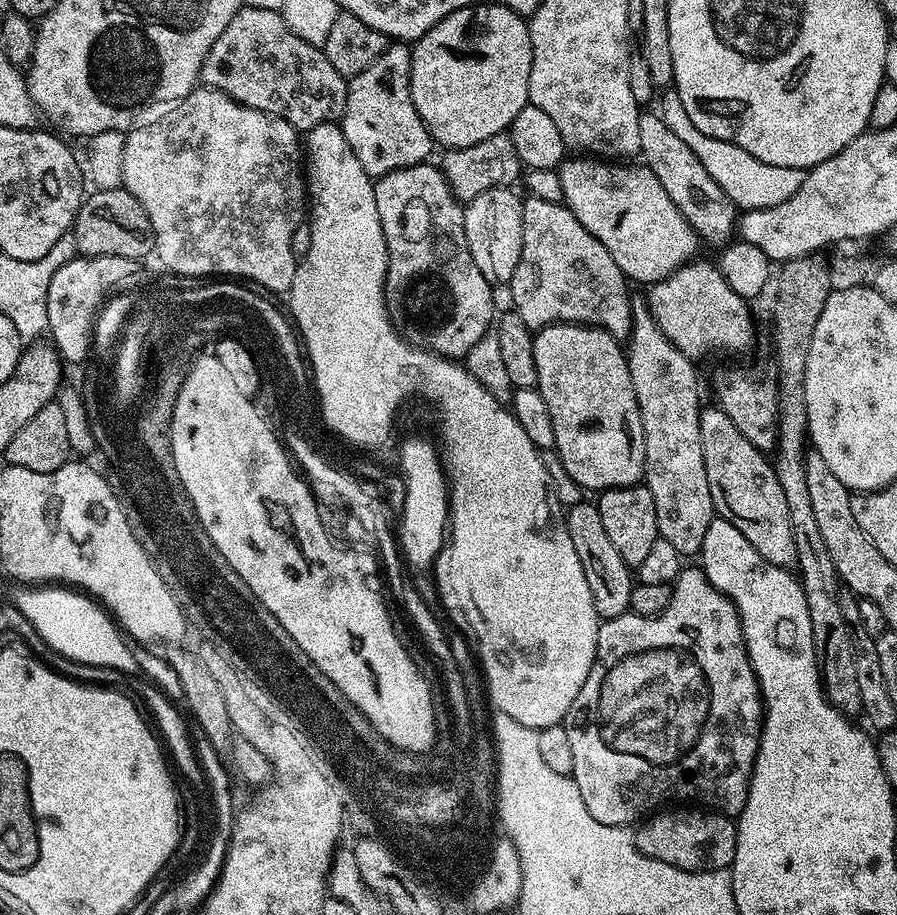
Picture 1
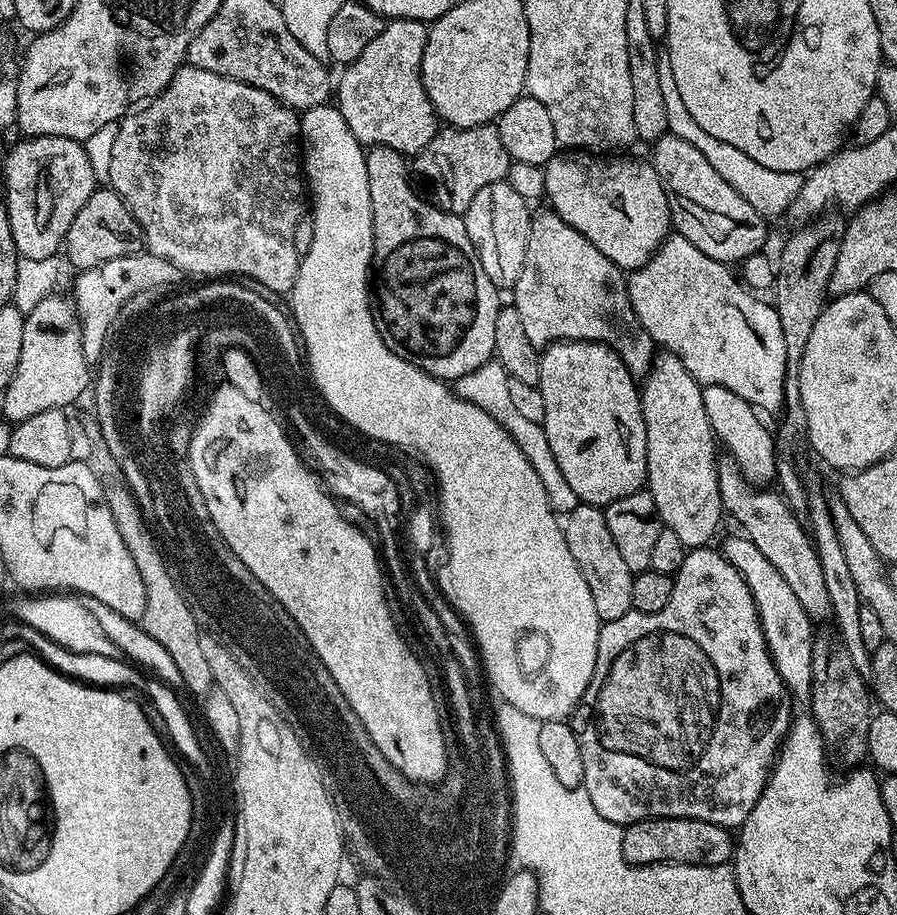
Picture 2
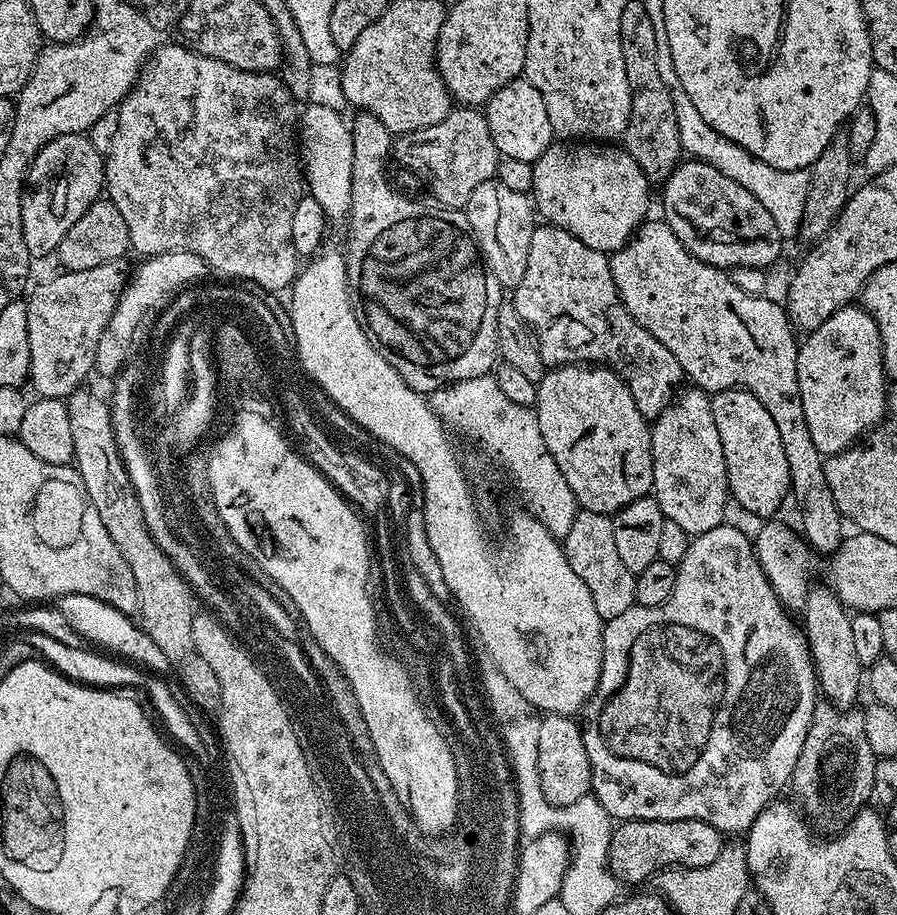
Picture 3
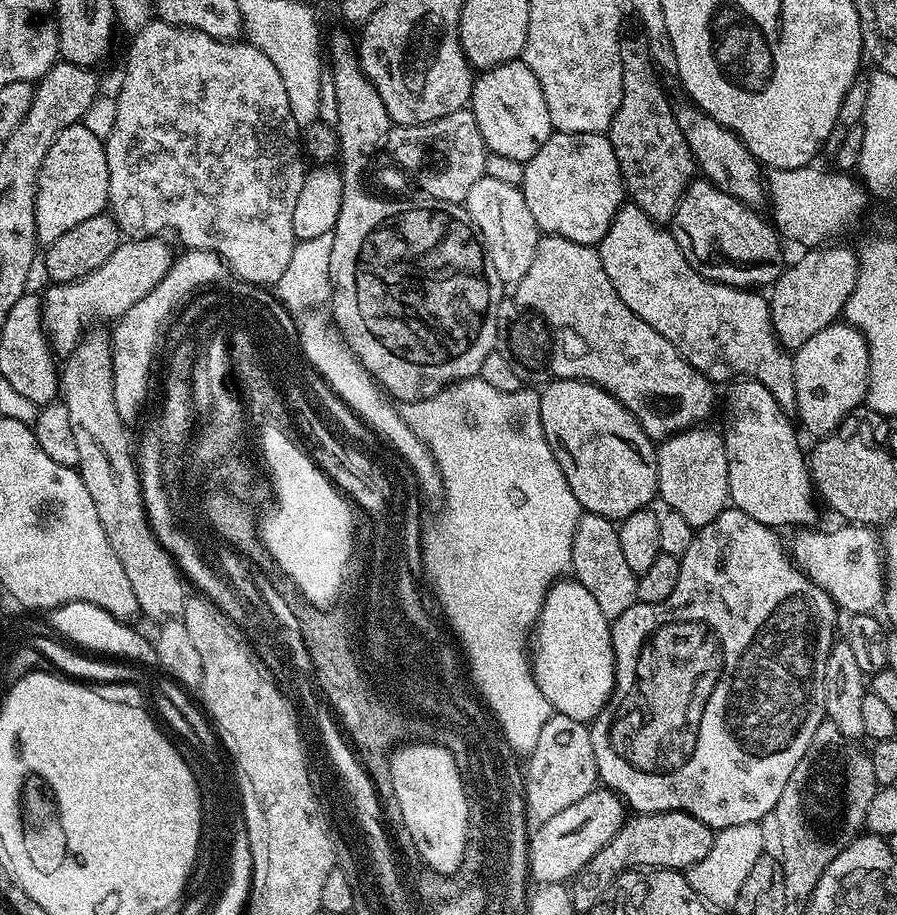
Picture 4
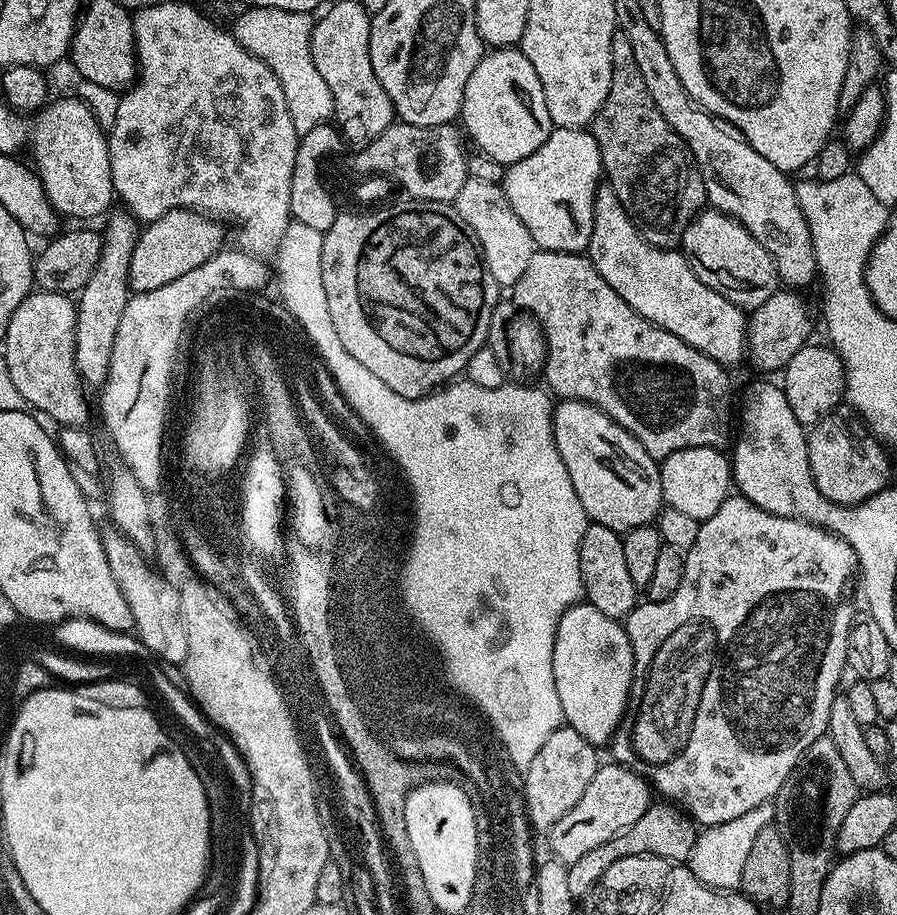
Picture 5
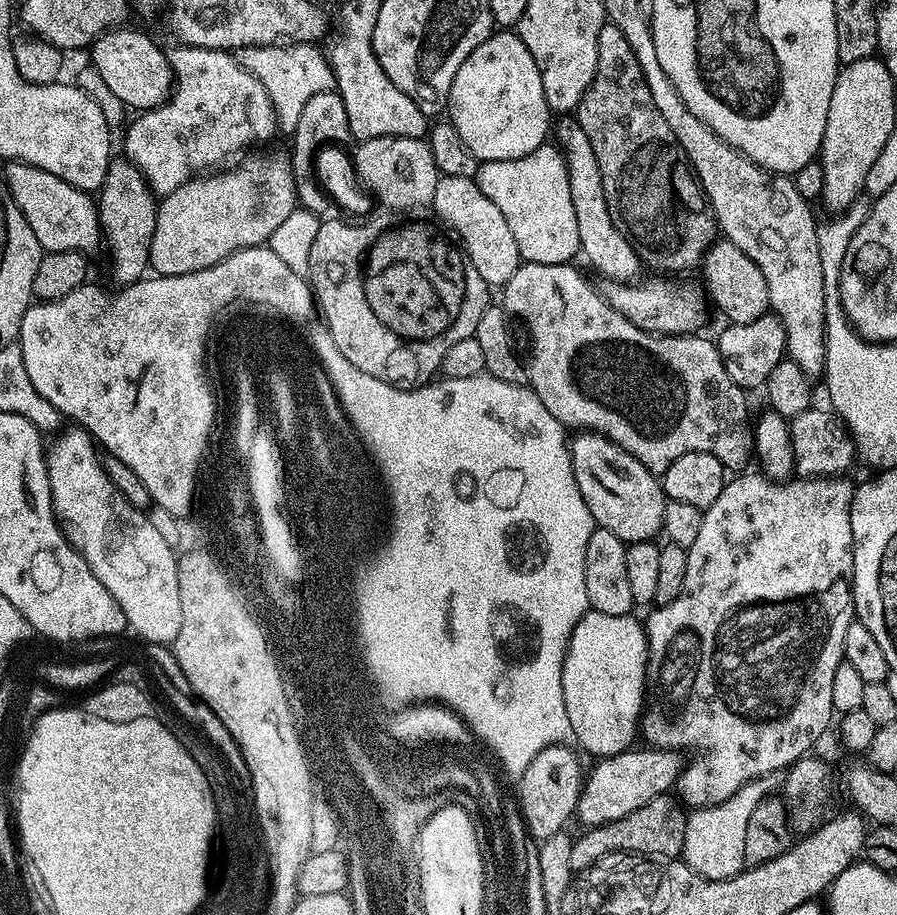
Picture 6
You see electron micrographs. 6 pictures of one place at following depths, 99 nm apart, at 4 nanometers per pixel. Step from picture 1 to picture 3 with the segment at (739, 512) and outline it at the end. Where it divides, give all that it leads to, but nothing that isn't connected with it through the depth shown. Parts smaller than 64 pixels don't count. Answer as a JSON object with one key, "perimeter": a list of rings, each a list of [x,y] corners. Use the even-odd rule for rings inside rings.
{"perimeter":[[[821,582],[817,588],[816,585],[809,587],[802,609],[802,624],[808,638],[808,648],[812,651],[812,662],[816,665],[816,683],[819,691],[823,695],[825,692],[828,695],[825,697],[838,707],[851,708],[857,703],[855,700],[860,696],[860,688],[862,692],[862,685],[866,680],[866,665],[858,662],[858,650],[854,647],[854,630],[850,627],[852,616],[844,609],[844,604],[839,599],[843,600],[827,583]]]}

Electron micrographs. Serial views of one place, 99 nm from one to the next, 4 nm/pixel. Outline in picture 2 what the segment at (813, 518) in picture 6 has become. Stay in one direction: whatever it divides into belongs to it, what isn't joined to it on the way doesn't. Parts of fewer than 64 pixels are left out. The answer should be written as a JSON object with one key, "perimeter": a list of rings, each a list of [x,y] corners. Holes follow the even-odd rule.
{"perimeter":[[[712,546],[688,551],[673,579],[670,602],[666,602],[662,610],[654,614],[633,610],[622,614],[622,618],[601,623],[594,674],[590,678],[590,686],[584,691],[582,703],[570,717],[570,723],[578,738],[578,746],[582,750],[584,771],[582,787],[590,796],[590,802],[594,802],[594,810],[598,810],[602,818],[627,826],[639,820],[651,820],[653,816],[677,816],[714,822],[714,826],[722,826],[729,830],[739,829],[740,825],[746,822],[746,818],[750,818],[750,810],[754,810],[762,790],[768,784],[772,765],[776,763],[780,745],[784,743],[794,719],[793,697],[788,687],[784,685],[784,679],[778,674],[776,664],[768,652],[764,633],[750,586],[746,586],[742,574],[731,564],[723,551],[716,549],[715,552]]]}

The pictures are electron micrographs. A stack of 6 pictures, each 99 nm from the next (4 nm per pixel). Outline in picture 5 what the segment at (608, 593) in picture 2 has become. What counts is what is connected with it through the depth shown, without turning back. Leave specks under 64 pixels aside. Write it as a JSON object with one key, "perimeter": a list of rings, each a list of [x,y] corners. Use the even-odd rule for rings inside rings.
{"perimeter":[[[589,523],[580,543],[580,583],[583,599],[598,610],[602,610],[606,618],[623,621],[635,610],[638,590],[626,567],[621,533],[610,530],[610,526]]]}

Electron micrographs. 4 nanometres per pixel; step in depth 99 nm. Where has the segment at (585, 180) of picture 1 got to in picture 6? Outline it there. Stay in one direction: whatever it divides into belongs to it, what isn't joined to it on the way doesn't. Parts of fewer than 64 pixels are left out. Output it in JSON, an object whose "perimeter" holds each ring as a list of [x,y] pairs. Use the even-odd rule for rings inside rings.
{"perimeter":[[[545,142],[540,144],[538,150],[526,154],[522,158],[514,158],[513,160],[485,160],[477,167],[474,179],[476,185],[482,190],[482,194],[486,194],[486,198],[490,198],[490,202],[494,202],[494,206],[498,206],[498,210],[502,210],[502,218],[506,218],[506,223],[510,225],[510,231],[514,233],[514,242],[518,242],[521,261],[529,264],[566,264],[573,259],[572,255],[577,255],[580,252],[578,218],[574,216],[574,198],[570,196],[568,163],[564,160],[564,153],[560,151],[555,143]]]}

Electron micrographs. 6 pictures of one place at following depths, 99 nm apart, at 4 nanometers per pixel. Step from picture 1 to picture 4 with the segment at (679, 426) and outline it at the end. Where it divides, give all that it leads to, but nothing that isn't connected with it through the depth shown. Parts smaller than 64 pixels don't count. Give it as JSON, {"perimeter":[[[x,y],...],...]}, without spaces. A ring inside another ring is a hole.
{"perimeter":[[[709,426],[688,428],[669,436],[656,450],[656,473],[658,474],[659,499],[665,500],[673,512],[682,514],[694,529],[706,526],[729,507],[728,463],[724,437]]]}

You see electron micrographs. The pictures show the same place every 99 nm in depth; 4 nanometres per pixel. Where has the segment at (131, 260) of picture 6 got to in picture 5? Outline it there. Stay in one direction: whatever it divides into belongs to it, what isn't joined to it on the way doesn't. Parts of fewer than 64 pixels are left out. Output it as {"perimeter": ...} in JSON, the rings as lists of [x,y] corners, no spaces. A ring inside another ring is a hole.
{"perimeter":[[[127,210],[113,211],[107,217],[108,225],[102,228],[102,258],[78,294],[76,305],[76,372],[89,389],[96,390],[104,383],[110,370],[110,354],[114,350],[114,338],[118,334],[118,322],[122,322],[122,310],[126,310],[130,289],[128,271],[130,258],[134,254],[136,239],[142,231],[135,216]],[[116,212],[116,213],[115,213]],[[113,215],[113,216],[112,216]],[[112,216],[112,217],[111,217]],[[92,387],[92,388],[91,388]]]}

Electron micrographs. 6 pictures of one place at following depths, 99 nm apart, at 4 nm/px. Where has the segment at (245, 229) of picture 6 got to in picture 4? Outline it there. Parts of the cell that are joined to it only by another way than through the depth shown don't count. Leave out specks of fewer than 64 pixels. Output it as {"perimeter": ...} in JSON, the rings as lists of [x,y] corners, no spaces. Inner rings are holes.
{"perimeter":[[[152,236],[148,240],[125,239],[94,270],[81,280],[75,280],[69,284],[52,284],[45,292],[42,292],[42,319],[44,330],[48,333],[48,343],[55,355],[67,358],[78,346],[84,333],[90,326],[97,322],[115,322],[134,306],[134,302],[142,302],[162,278],[170,270],[174,259],[174,251],[167,244],[167,239]],[[96,320],[96,321],[95,321]]]}

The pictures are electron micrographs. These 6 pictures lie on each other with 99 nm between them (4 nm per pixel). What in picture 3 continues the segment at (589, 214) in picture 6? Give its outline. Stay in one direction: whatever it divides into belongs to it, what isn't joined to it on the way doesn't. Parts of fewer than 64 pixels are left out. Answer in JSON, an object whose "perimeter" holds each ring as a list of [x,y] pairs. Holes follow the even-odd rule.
{"perimeter":[[[645,219],[633,236],[608,256],[610,274],[626,310],[630,310],[638,326],[650,330],[650,334],[654,334],[654,338],[658,338],[658,342],[662,342],[662,346],[666,346],[666,350],[678,358],[678,366],[682,366],[685,377],[695,387],[709,394],[727,388],[746,388],[758,398],[758,402],[762,402],[762,406],[766,406],[770,418],[774,418],[774,423],[778,425],[778,434],[782,434],[782,451],[786,453],[786,466],[790,466],[790,496],[793,501],[796,499],[796,508],[800,511],[799,531],[817,553],[835,553],[845,539],[846,521],[826,482],[825,457],[821,456],[818,446],[814,446],[814,438],[810,438],[810,426],[806,426],[806,414],[802,414],[802,394],[798,390],[800,344],[785,305],[770,302],[763,294],[751,296],[742,285],[735,284],[728,277],[731,275],[725,269],[715,268],[694,258],[694,254],[690,254],[686,246],[678,242],[678,234],[670,230],[665,220],[652,219]]]}

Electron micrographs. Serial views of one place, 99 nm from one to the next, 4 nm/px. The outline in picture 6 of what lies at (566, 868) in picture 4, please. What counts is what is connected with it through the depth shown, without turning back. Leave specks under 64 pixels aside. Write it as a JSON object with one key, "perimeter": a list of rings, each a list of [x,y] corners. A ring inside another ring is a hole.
{"perimeter":[[[636,746],[627,752],[597,759],[584,781],[575,819],[581,820],[585,829],[596,828],[599,824],[624,818],[638,810],[638,806],[646,806],[646,802],[671,793],[682,771],[680,756],[679,751],[671,748]]]}

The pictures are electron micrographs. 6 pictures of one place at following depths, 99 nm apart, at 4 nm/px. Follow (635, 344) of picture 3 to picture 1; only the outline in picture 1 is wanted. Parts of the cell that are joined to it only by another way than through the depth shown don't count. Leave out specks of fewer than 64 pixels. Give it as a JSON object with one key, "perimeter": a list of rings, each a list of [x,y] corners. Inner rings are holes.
{"perimeter":[[[528,196],[522,206],[522,254],[512,275],[511,307],[533,330],[547,324],[588,324],[591,328],[606,330],[614,339],[624,342],[632,333],[632,302],[628,296],[629,281],[618,270],[618,262],[610,258],[610,250],[574,218],[571,210],[562,204],[542,202],[542,198]]]}

